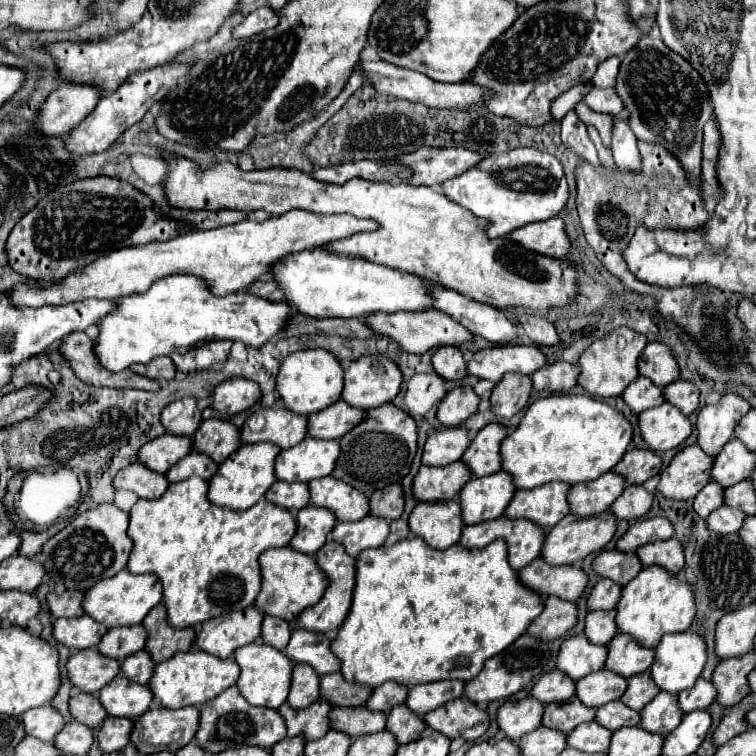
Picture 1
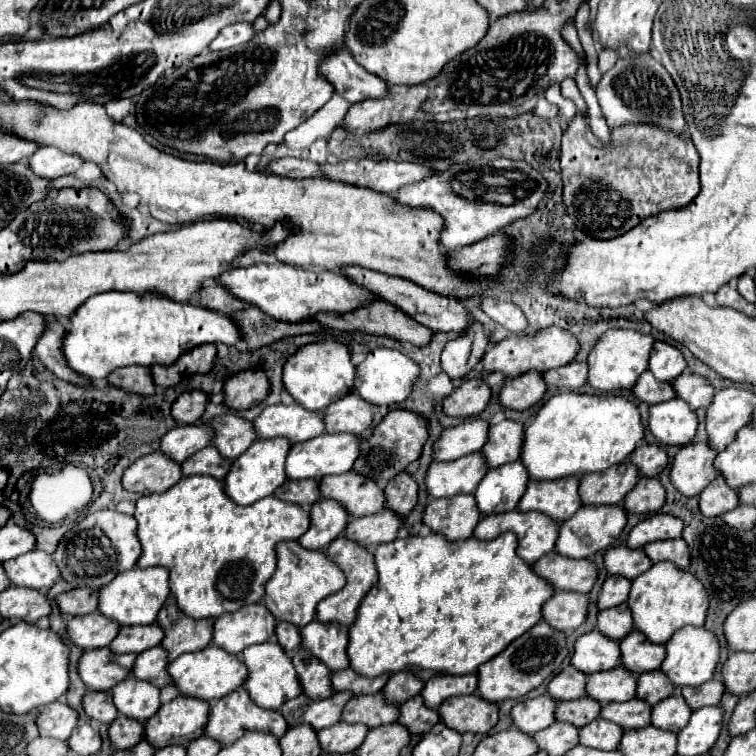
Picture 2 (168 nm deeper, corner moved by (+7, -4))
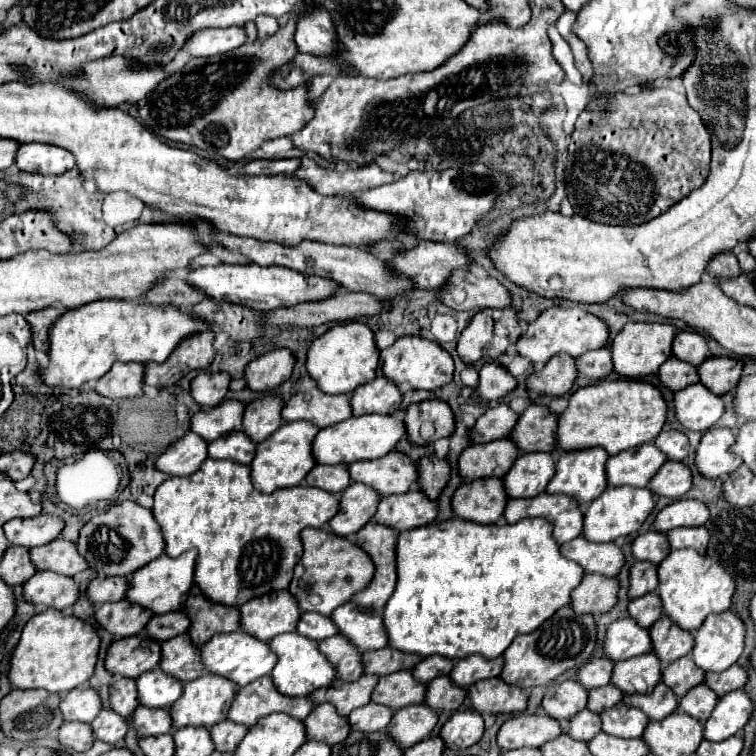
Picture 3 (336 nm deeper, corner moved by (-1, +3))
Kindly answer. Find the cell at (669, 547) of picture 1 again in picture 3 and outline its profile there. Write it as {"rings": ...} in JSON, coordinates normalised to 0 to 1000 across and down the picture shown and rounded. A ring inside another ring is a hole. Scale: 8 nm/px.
{"rings":[[[899,697],[899,700],[889,700],[881,705],[884,721],[886,726],[902,726],[902,724],[913,724],[921,729],[934,729],[937,724],[937,702],[931,697]]]}

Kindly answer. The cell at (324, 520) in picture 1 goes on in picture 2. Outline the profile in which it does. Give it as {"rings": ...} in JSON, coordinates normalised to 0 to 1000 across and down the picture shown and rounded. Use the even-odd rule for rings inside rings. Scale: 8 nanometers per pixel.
{"rings":[[[423,659],[413,669],[410,683],[413,683],[410,701],[394,714],[407,728],[434,725],[434,720],[455,704],[463,685],[458,672],[447,661],[434,661],[434,659]]]}

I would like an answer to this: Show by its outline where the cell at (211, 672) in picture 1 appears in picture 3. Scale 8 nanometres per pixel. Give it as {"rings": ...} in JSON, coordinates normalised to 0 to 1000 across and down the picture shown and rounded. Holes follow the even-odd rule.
{"rings":[[[320,835],[283,840],[278,848],[272,848],[272,853],[265,856],[265,869],[267,869],[267,880],[275,890],[299,896],[317,909],[333,903],[336,898],[354,893],[360,888],[360,882],[365,880],[365,866],[357,861],[354,851],[347,851]]]}

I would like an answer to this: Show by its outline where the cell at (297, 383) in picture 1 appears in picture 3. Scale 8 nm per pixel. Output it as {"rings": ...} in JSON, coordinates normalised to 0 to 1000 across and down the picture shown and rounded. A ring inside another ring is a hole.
{"rings":[[[481,427],[444,430],[434,435],[426,446],[413,451],[405,470],[405,491],[418,504],[421,515],[434,522],[466,520],[474,509],[497,501],[500,462],[495,454],[495,440]]]}

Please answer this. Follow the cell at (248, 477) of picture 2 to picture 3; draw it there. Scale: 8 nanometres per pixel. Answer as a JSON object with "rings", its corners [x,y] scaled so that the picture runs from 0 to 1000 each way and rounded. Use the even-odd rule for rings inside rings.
{"rings":[[[389,557],[376,560],[368,570],[362,570],[352,583],[341,586],[336,612],[331,612],[333,620],[333,639],[347,652],[360,652],[373,644],[389,644],[394,642],[405,626],[418,615],[413,604],[413,581],[418,578],[423,567],[405,560],[405,557]]]}

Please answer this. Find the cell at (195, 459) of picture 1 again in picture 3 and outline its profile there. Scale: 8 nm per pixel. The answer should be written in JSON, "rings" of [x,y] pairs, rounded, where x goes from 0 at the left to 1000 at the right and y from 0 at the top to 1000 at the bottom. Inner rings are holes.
{"rings":[[[320,570],[296,575],[275,586],[275,604],[304,607],[317,615],[331,615],[331,610],[336,607],[336,597],[339,597],[339,589]]]}

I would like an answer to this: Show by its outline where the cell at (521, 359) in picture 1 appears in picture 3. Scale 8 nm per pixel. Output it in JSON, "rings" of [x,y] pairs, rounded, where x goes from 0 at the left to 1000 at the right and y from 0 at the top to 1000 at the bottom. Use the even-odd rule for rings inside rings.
{"rings":[[[728,406],[706,427],[698,430],[696,440],[690,440],[690,446],[683,454],[683,464],[690,472],[696,472],[701,480],[720,483],[730,470],[754,467],[754,472],[767,472],[775,464],[796,462],[802,454],[804,454],[804,433],[791,419],[775,414],[765,406],[759,406],[759,409]]]}

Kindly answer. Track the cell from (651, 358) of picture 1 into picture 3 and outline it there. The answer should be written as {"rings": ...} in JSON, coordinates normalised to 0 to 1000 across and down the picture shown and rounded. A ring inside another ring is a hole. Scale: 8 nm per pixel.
{"rings":[[[897,438],[889,456],[889,470],[913,478],[913,483],[926,483],[934,475],[934,446],[921,438]]]}

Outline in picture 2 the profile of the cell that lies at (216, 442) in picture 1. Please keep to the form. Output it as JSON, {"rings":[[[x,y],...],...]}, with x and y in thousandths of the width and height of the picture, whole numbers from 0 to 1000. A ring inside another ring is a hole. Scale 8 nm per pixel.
{"rings":[[[310,545],[286,550],[275,558],[283,571],[283,590],[294,598],[294,603],[310,608],[312,603],[317,603],[320,598],[325,598],[333,585],[341,579],[336,571],[336,558],[323,556],[317,550],[312,550]]]}

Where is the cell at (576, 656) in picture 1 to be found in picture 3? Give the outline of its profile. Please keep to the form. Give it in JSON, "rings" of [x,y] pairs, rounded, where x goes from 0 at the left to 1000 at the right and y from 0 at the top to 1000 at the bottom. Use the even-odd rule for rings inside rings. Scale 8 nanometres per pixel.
{"rings":[[[833,816],[812,821],[799,843],[799,869],[807,874],[825,874],[862,861],[857,832],[841,827]]]}

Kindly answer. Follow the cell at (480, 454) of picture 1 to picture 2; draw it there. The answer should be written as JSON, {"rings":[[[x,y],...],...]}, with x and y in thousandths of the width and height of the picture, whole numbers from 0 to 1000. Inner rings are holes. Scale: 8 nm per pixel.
{"rings":[[[667,556],[656,563],[648,563],[646,585],[638,593],[643,611],[648,619],[659,619],[664,614],[680,611],[688,606],[693,579],[693,561],[683,556]]]}

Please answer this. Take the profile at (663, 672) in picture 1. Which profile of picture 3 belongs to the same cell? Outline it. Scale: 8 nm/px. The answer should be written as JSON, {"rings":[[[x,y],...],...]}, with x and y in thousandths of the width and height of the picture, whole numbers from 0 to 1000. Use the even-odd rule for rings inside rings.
{"rings":[[[958,808],[950,813],[934,816],[934,821],[915,837],[918,843],[918,856],[913,861],[915,874],[929,885],[929,888],[944,888],[952,890],[971,880],[984,858],[984,827],[968,808]]]}

